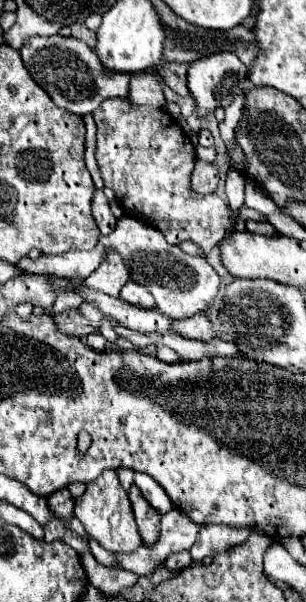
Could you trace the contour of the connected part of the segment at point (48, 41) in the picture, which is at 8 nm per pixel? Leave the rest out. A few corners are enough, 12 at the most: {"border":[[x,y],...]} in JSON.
{"border":[[33,37],[19,53],[53,103],[75,115],[127,97],[81,39]]}

